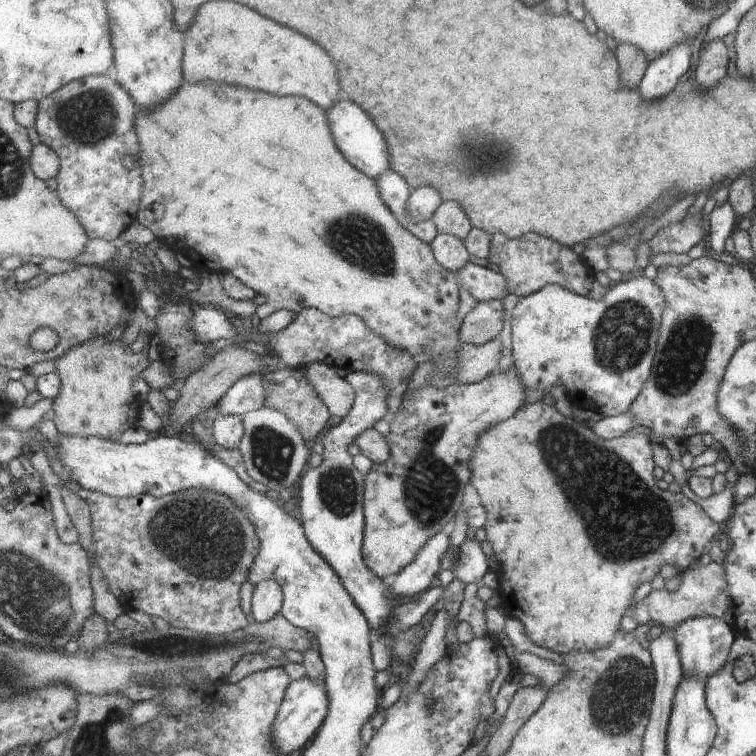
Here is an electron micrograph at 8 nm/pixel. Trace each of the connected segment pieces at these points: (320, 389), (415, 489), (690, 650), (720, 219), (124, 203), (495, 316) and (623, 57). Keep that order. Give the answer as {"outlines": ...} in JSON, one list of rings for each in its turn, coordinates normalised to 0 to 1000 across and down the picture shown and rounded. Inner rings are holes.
{"outlines":[[[[417,479],[403,484],[402,492],[438,549],[454,554],[467,541],[471,522],[458,500],[451,500],[440,488],[433,481]]],[[[679,483],[671,492],[642,500],[626,508],[599,508],[578,516],[560,511],[533,529],[532,540],[516,552],[516,574],[509,577],[517,604],[507,612],[493,612],[481,634],[481,680],[484,702],[480,738],[496,762],[512,765],[529,761],[538,749],[549,743],[560,722],[590,698],[597,698],[614,672],[614,649],[623,638],[623,606],[636,571],[681,549],[694,529],[694,511],[689,508]]],[[[938,815],[918,816],[896,824],[890,836],[903,896],[918,893],[931,902],[954,885],[972,841],[972,836],[955,819]]],[[[960,266],[950,272],[938,271],[935,286],[938,287],[938,307],[933,312],[933,324],[938,331],[952,337],[958,333],[960,315],[970,307],[972,286]]],[[[151,98],[118,101],[81,116],[73,126],[65,127],[52,138],[48,157],[48,173],[53,189],[65,193],[79,210],[78,231],[74,234],[77,259],[108,294],[116,312],[123,316],[151,319],[183,294],[183,282],[193,239],[188,226],[188,190],[180,173],[180,149],[183,140],[173,124],[152,104]],[[175,206],[184,220],[176,225],[165,222],[163,212]]],[[[660,396],[634,398],[616,415],[607,444],[614,456],[639,458],[659,446],[665,431],[664,399]]],[[[819,57],[813,63],[812,74],[821,112],[829,119],[841,118],[857,85],[852,70],[835,58]]]]}

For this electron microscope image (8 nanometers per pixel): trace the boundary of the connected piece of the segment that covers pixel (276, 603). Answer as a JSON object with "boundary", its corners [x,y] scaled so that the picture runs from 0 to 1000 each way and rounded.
{"boundary":[[[348,767],[336,775],[333,812],[339,823],[353,824],[373,811],[376,784],[364,767]]]}

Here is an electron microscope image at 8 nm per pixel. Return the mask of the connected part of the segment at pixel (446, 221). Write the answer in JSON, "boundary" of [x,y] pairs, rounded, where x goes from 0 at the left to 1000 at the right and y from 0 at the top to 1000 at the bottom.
{"boundary":[[[589,265],[573,286],[581,311],[598,311],[615,319],[627,302],[606,266]]]}

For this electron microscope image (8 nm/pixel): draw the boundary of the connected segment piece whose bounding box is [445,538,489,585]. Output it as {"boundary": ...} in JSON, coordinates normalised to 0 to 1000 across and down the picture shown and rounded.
{"boundary":[[[618,712],[608,724],[607,749],[599,757],[589,757],[589,770],[597,770],[597,765],[607,765],[616,772],[636,774],[636,765],[644,758],[646,741],[636,728],[636,717]]]}

